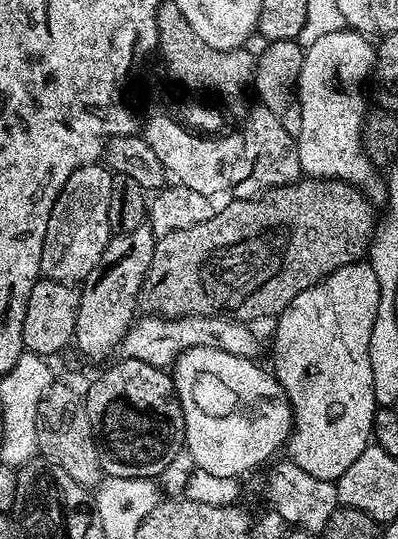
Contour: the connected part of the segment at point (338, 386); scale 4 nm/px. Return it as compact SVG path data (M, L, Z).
M357 262L334 270L334 274L327 276L322 282L302 290L302 294L298 294L294 298L294 302L290 302L290 306L285 312L275 317L276 333L272 336L273 365L271 364L271 367L274 369L277 382L288 396L288 403L292 410L292 432L289 433L286 441L286 456L293 464L302 466L302 470L306 470L306 474L314 474L314 478L322 478L333 482L339 480L340 476L346 474L346 470L354 463L354 458L358 458L358 454L362 454L362 450L366 450L373 443L372 423L376 417L378 405L374 394L374 374L370 370L370 340L371 331L375 327L375 315L378 314L378 302L378 278L374 276L371 264Z

